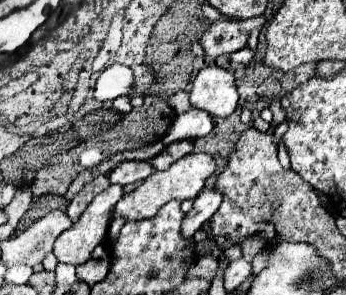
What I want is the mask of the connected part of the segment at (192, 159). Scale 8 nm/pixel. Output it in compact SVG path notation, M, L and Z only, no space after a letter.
M189 153L183 159L175 161L165 171L153 171L133 193L125 193L121 201L115 205L113 215L121 215L125 219L149 219L157 213L159 207L169 203L171 199L195 199L197 193L203 189L205 181L215 171L215 159L209 153Z

